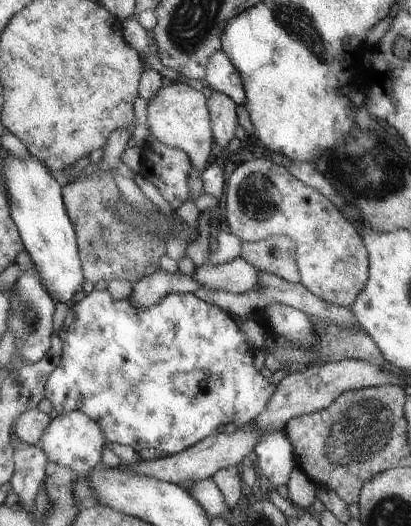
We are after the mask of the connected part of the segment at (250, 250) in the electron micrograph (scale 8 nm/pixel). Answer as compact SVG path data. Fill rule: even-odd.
M269 236L258 242L244 242L241 257L259 271L288 282L300 282L296 245L287 236Z

